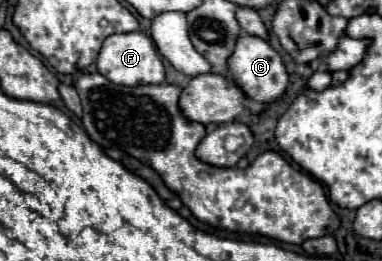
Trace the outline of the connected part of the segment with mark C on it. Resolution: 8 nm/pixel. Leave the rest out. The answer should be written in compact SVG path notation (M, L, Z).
M246 33L240 35L236 41L236 49L228 61L228 67L232 73L232 81L244 91L246 97L258 103L274 103L288 87L288 73L282 57L260 37L252 37Z

